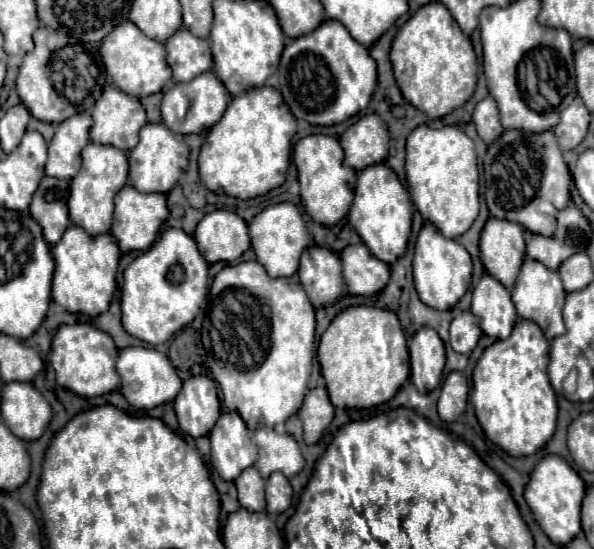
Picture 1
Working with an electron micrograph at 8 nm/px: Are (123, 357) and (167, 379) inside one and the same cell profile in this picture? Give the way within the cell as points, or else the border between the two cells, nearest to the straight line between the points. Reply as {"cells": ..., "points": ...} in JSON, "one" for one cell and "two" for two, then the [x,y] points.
{"cells":"one","points":[[156,364]]}

